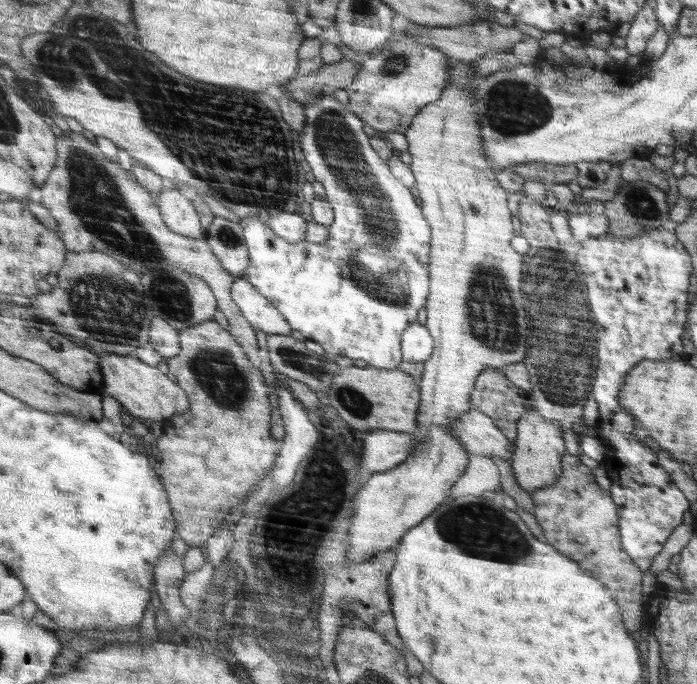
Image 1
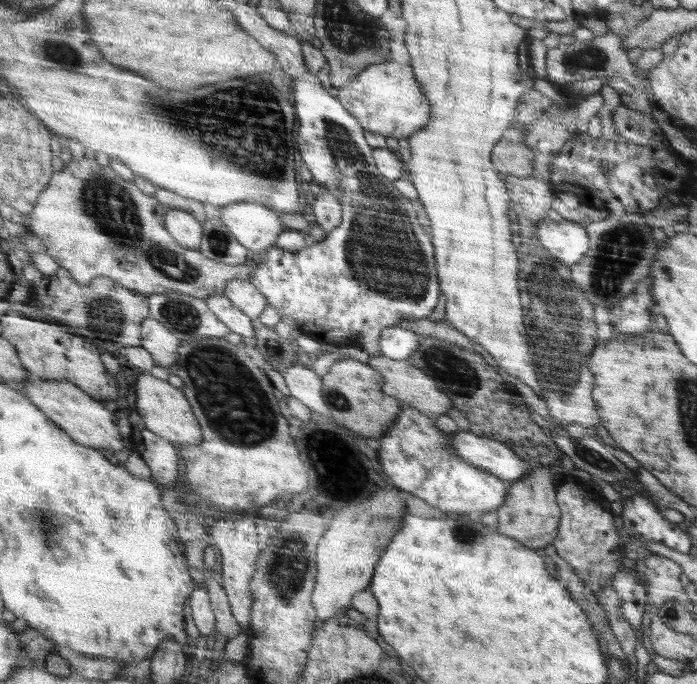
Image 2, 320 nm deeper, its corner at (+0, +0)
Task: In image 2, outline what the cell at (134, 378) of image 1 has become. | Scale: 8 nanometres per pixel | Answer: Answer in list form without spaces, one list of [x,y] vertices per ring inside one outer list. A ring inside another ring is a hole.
[[[144,372],[142,376],[139,376],[136,386],[138,386],[137,411],[152,433],[159,434],[175,444],[180,442],[180,444],[200,445],[204,442],[202,424],[198,422],[194,406],[182,388],[177,388],[169,381],[156,378],[150,372]]]

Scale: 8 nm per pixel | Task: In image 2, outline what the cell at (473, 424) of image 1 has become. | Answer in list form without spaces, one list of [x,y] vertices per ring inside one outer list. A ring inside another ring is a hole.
[[[386,356],[370,357],[367,362],[374,370],[378,370],[385,378],[382,390],[388,395],[408,403],[420,411],[420,414],[428,416],[432,420],[441,415],[447,415],[453,403],[436,385],[433,378],[424,374],[419,368],[412,366],[407,359],[392,360]]]

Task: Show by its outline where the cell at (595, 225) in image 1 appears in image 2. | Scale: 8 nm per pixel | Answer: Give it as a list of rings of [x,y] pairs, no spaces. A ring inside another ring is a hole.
[[[548,218],[539,222],[534,231],[551,258],[564,266],[576,265],[589,249],[588,233],[581,222],[554,222]]]

